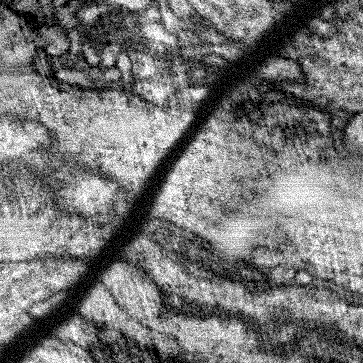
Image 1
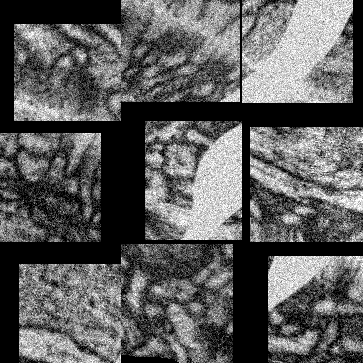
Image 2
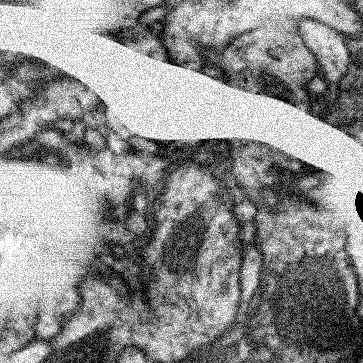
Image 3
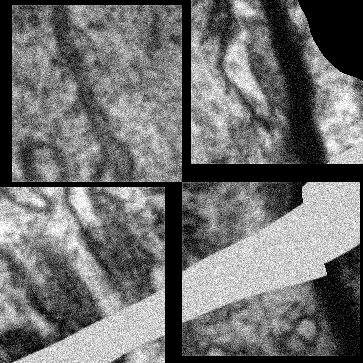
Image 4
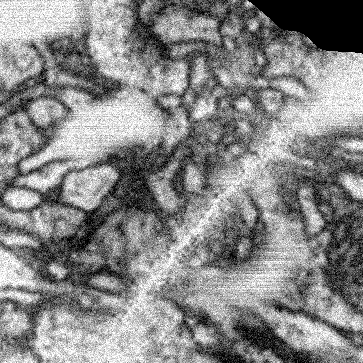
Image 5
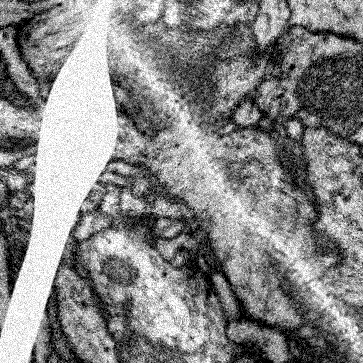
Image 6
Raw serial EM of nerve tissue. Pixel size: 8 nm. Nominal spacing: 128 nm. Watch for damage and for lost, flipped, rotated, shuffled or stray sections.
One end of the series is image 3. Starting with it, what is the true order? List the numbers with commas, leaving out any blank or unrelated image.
3, 6, 5, 2, 4, 1

